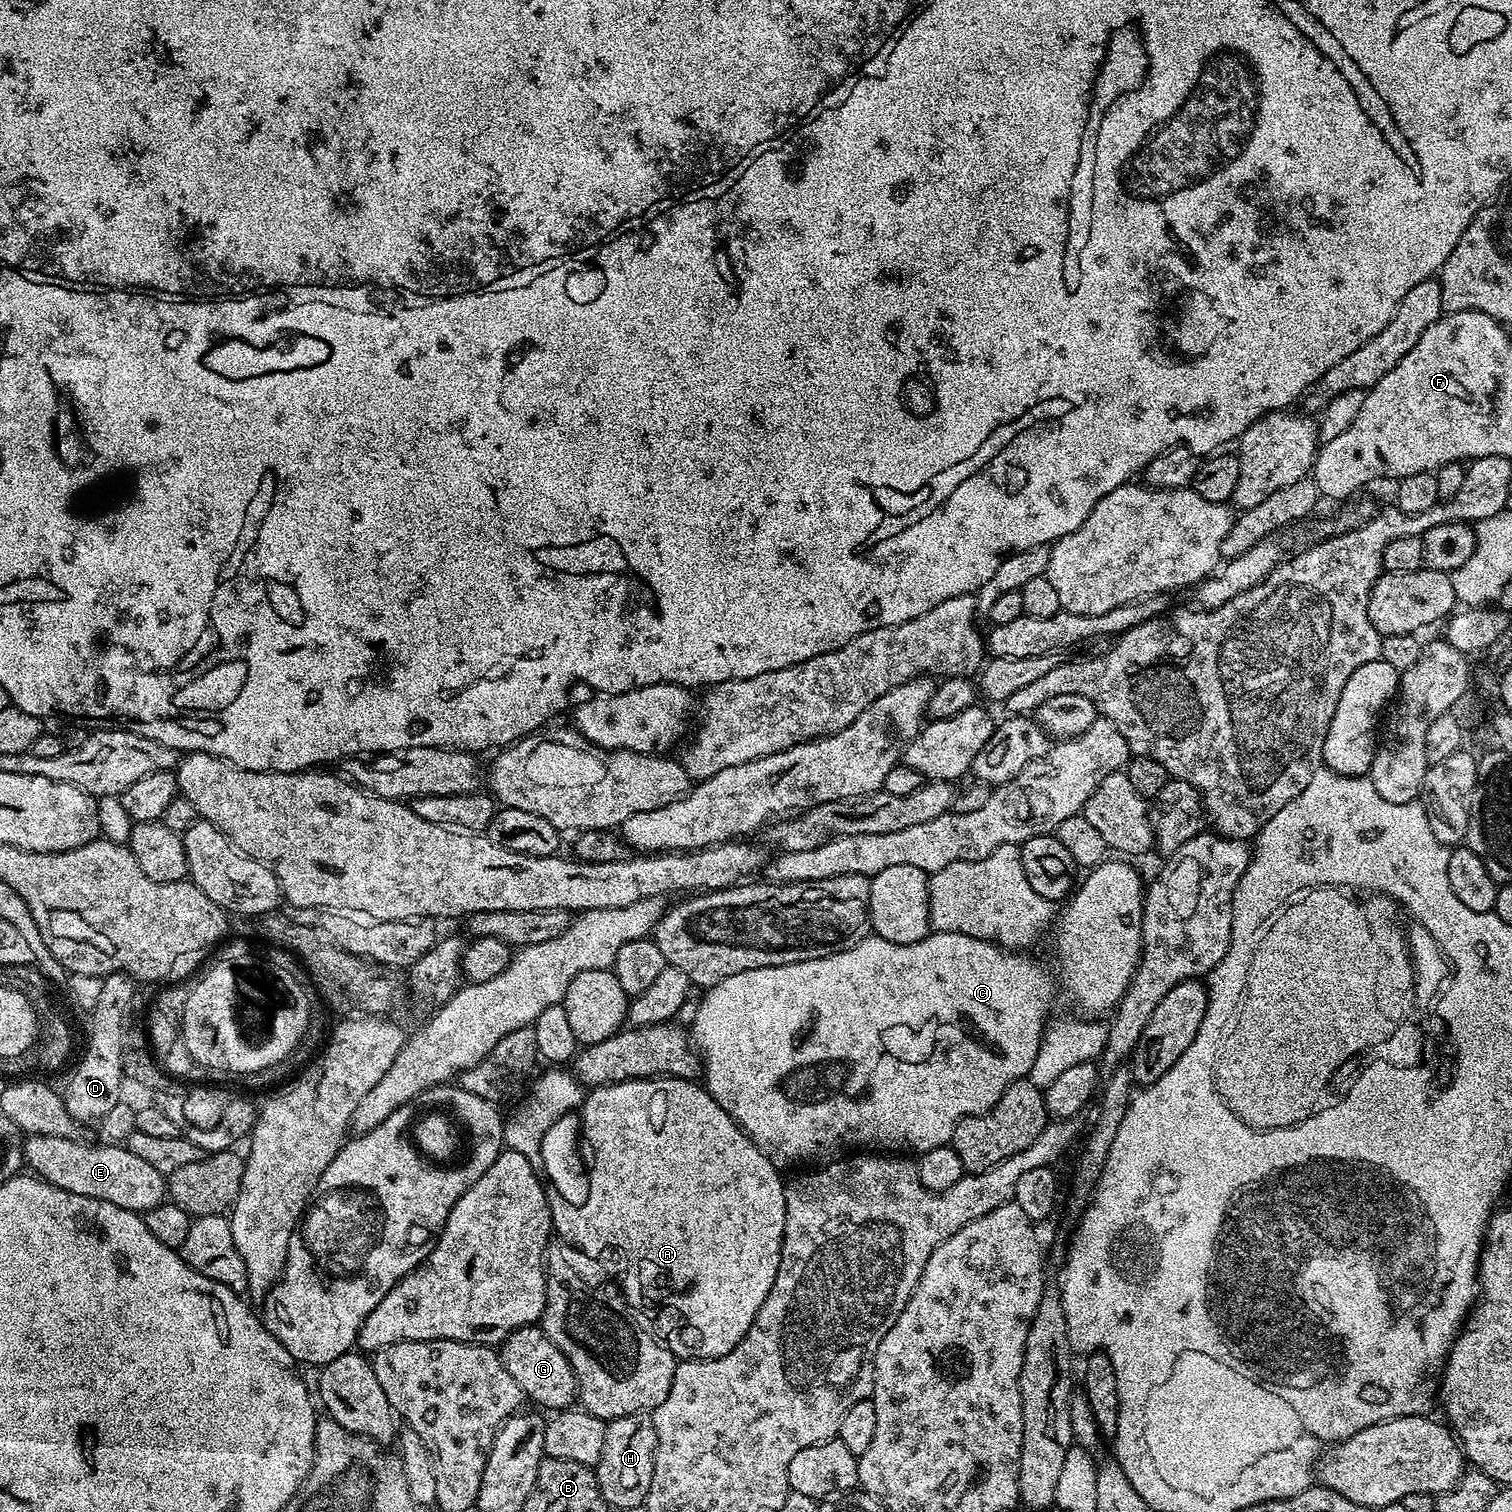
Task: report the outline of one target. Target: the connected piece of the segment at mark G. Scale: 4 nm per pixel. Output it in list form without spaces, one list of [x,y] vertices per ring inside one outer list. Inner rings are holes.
[[[539,1326],[516,1328],[499,1345],[498,1355],[502,1366],[510,1370],[510,1378],[522,1386],[525,1397],[534,1400],[541,1409],[550,1408],[552,1412],[569,1409],[576,1400],[578,1389],[576,1375],[562,1350],[550,1342],[550,1338]],[[572,1403],[572,1404],[571,1404]],[[544,1407],[544,1408],[543,1408]]]

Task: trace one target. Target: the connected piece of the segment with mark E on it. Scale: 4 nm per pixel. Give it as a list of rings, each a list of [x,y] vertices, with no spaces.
[[[29,1135],[24,1142],[24,1163],[35,1175],[48,1184],[58,1186],[62,1190],[70,1190],[70,1194],[82,1194],[86,1198],[98,1198],[102,1202],[110,1202],[114,1206],[122,1206],[131,1212],[146,1213],[154,1206],[165,1203],[165,1173],[154,1170],[150,1162],[138,1158],[138,1154],[130,1154],[126,1146],[116,1142],[102,1144],[83,1144],[72,1136],[33,1136]]]

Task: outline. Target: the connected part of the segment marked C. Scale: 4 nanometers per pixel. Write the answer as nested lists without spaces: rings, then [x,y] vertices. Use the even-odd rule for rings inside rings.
[[[933,931],[925,940],[913,944],[895,944],[872,934],[853,948],[822,958],[730,974],[730,978],[712,985],[703,995],[690,1027],[690,1039],[695,1051],[702,1062],[704,1059],[702,1083],[714,1102],[718,1102],[718,1106],[734,1118],[736,1125],[752,1139],[754,1146],[758,1146],[758,1150],[781,1170],[787,1170],[791,1164],[808,1166],[813,1162],[828,1162],[849,1150],[919,1154],[948,1144],[959,1120],[989,1112],[1015,1080],[1027,1077],[1034,1066],[1034,1058],[1038,1058],[1038,1046],[1049,1019],[1048,978],[1038,961],[1031,960],[1028,954],[961,932]]]

